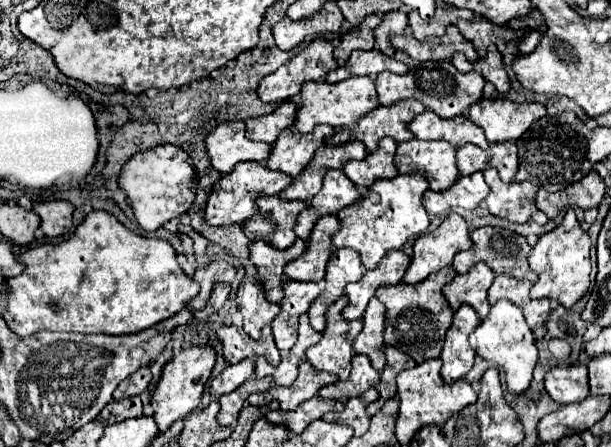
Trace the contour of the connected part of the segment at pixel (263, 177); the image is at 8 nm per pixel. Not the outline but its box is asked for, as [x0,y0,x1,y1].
[205,161,293,227]

